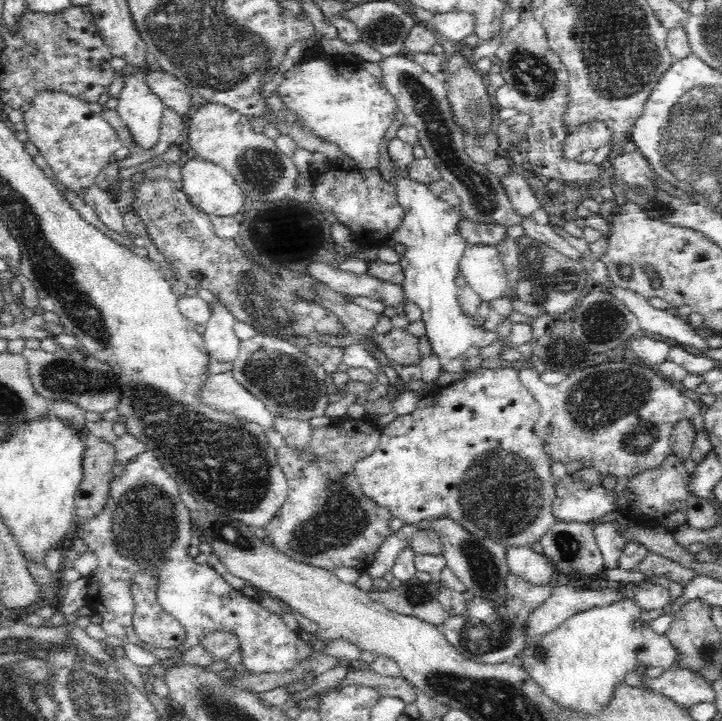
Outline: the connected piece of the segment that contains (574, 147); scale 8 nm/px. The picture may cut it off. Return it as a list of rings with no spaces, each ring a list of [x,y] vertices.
[[[600,120],[577,124],[574,132],[570,132],[562,144],[564,155],[574,160],[587,149],[610,145],[612,135],[613,131]]]

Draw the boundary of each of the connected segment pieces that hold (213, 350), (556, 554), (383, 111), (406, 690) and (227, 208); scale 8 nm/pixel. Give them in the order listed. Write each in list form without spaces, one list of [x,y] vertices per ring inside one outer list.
[[[198,290],[194,293],[210,304],[210,316],[202,334],[208,354],[216,359],[230,359],[233,362],[237,358],[241,341],[234,330],[236,318],[212,291]]]
[[[556,519],[540,537],[539,542],[543,546],[542,553],[550,562],[552,568],[562,572],[562,574],[567,576],[576,574],[594,575],[603,574],[606,571],[603,566],[601,550],[596,544],[589,523]]]
[[[324,53],[322,56],[308,60],[302,57],[299,63],[294,64],[284,74],[284,80],[278,84],[275,92],[282,98],[286,108],[298,113],[306,121],[309,131],[316,137],[337,145],[344,154],[354,160],[362,172],[374,171],[380,166],[380,146],[398,110],[397,100],[386,90],[380,79],[359,65],[353,64],[351,60],[347,60],[348,63],[346,63],[344,61],[346,56],[351,58],[353,53],[336,56]]]
[[[350,670],[344,683],[341,683],[337,689],[330,689],[330,691],[340,691],[350,685],[367,685],[369,688],[374,688],[381,697],[398,698],[406,704],[414,704],[418,698],[418,688],[408,680],[402,677],[381,676],[372,670]]]
[[[190,159],[181,168],[183,192],[189,197],[191,204],[201,212],[212,216],[236,216],[244,208],[246,196],[244,190],[235,179],[224,169],[216,164],[208,163],[201,159]]]

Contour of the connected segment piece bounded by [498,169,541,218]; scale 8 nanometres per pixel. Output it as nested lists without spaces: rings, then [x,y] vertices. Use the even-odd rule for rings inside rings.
[[[517,169],[498,176],[513,208],[525,218],[532,217],[534,211],[541,208],[533,190],[527,184],[528,173]]]

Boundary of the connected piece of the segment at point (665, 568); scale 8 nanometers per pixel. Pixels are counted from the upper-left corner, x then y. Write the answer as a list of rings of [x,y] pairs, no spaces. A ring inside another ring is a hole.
[[[649,551],[642,562],[638,566],[638,570],[645,576],[665,576],[678,584],[683,584],[695,575],[695,572],[690,569],[666,558],[665,556]]]

